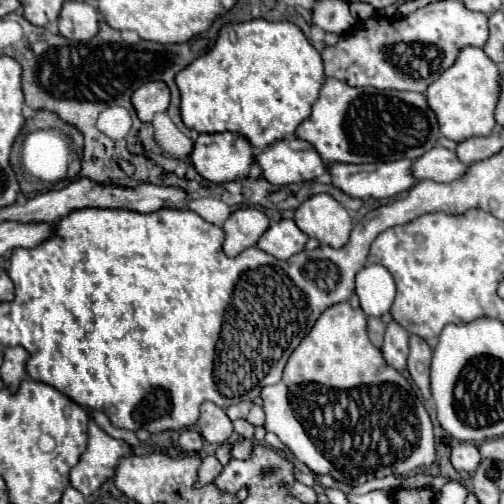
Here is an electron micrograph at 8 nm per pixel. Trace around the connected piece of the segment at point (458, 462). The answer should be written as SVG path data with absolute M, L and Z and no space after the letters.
M456 443L452 447L450 453L450 463L456 471L466 471L466 473L474 473L474 469L480 465L482 457L478 451L478 445L474 443Z

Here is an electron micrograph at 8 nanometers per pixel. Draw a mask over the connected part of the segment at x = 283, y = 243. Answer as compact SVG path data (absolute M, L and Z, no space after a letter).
M280 219L276 225L270 225L268 231L260 237L258 247L276 259L290 259L300 253L308 241L308 235L298 229L292 219Z

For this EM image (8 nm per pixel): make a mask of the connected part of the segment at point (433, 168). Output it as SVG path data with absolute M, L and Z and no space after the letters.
M444 147L430 149L412 165L412 173L416 179L432 179L438 183L456 181L464 177L466 169L468 165L458 161L458 155L454 151L448 151Z

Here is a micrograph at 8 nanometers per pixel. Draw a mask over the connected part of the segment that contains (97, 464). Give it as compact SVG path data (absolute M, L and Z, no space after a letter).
M90 421L86 451L82 453L78 465L70 471L70 485L86 497L92 495L114 477L118 461L132 453L134 451L126 441L114 439Z

